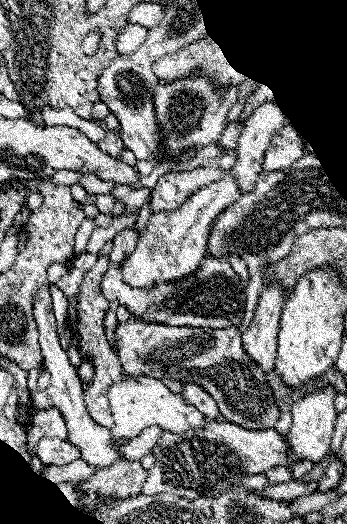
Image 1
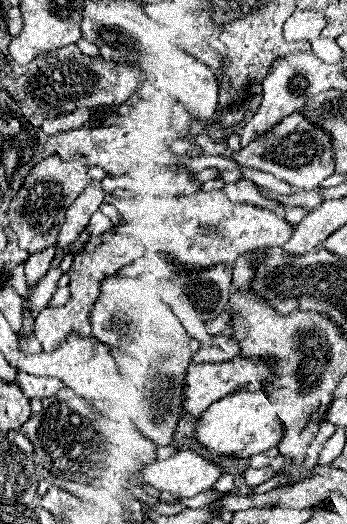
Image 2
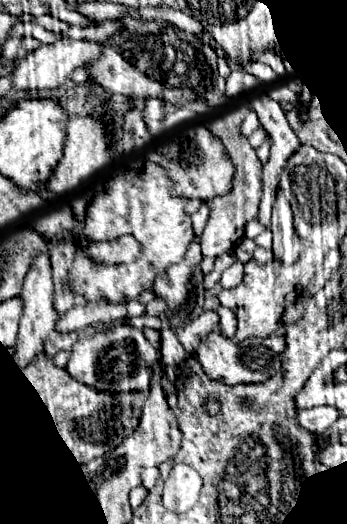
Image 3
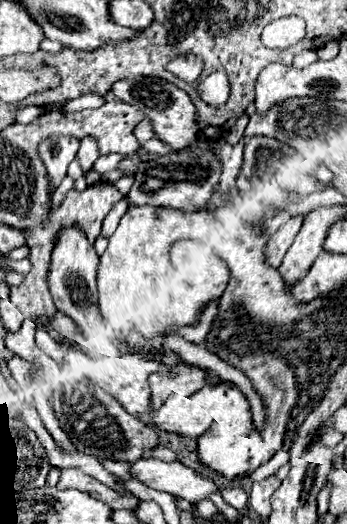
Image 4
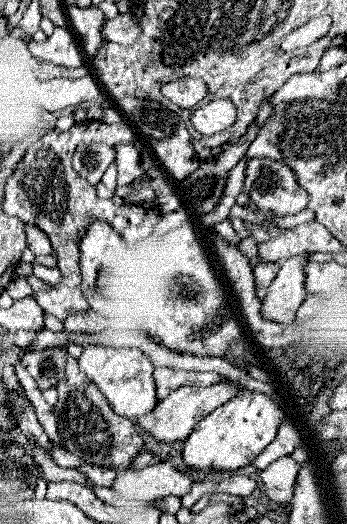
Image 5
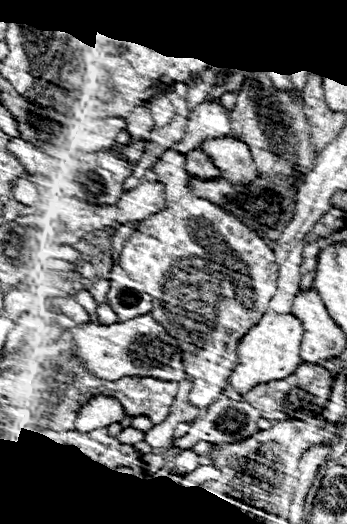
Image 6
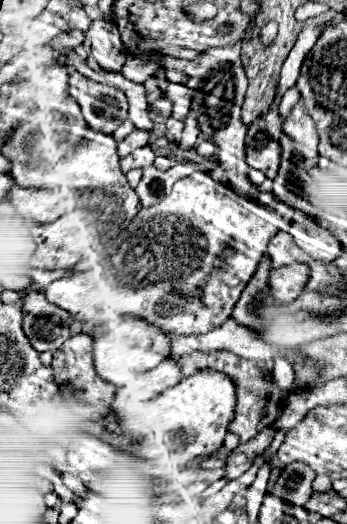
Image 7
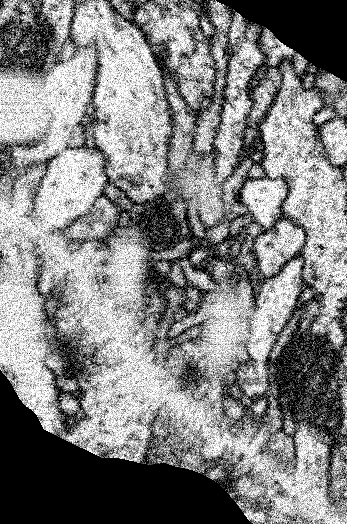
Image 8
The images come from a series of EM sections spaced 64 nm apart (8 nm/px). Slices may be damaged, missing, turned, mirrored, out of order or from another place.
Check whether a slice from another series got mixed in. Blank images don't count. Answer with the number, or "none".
8

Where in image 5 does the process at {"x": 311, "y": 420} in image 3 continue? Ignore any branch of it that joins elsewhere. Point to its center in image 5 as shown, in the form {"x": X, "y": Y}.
{"x": 125, "y": 31}

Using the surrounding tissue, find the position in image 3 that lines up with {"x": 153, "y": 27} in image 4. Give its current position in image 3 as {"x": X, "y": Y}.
{"x": 301, "y": 413}

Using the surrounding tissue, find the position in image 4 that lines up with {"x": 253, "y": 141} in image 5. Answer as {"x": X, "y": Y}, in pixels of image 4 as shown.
{"x": 249, "y": 123}

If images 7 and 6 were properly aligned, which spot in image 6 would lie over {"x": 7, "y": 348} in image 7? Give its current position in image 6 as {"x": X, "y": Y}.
{"x": 249, "y": 457}

